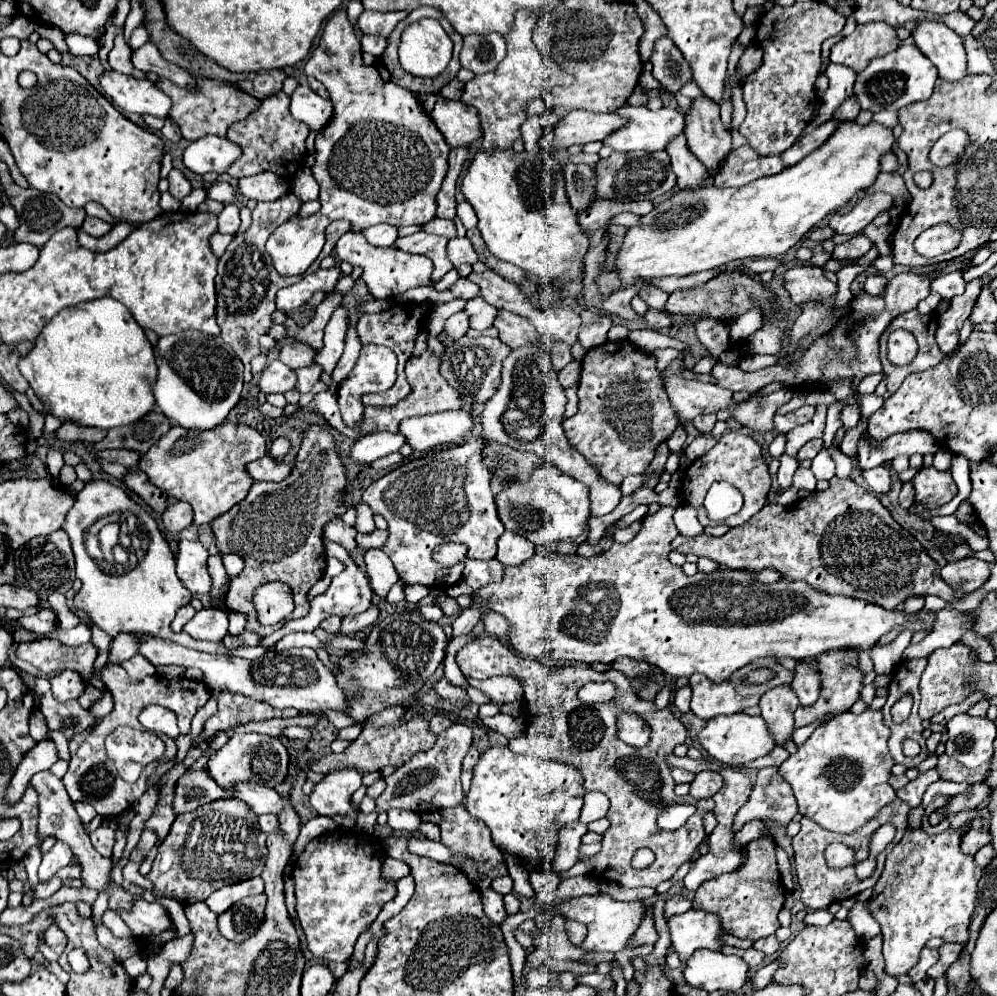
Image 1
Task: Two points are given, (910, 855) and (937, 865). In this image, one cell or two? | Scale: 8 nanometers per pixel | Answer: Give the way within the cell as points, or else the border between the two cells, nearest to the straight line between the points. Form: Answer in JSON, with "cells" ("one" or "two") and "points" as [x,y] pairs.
{"cells":"one","points":[[918,851]]}

